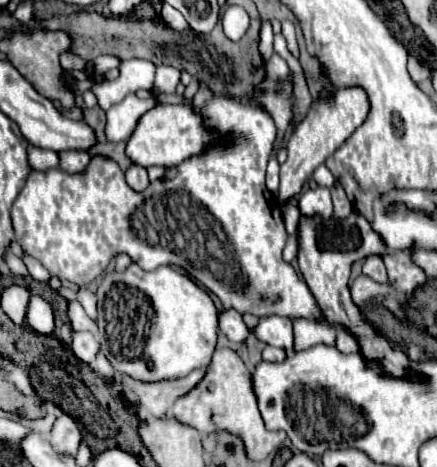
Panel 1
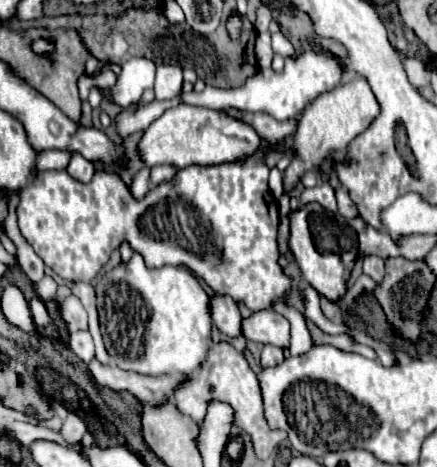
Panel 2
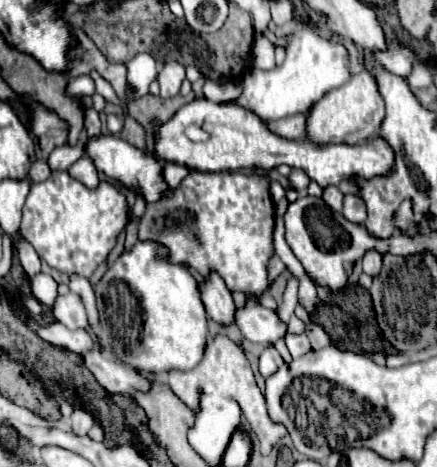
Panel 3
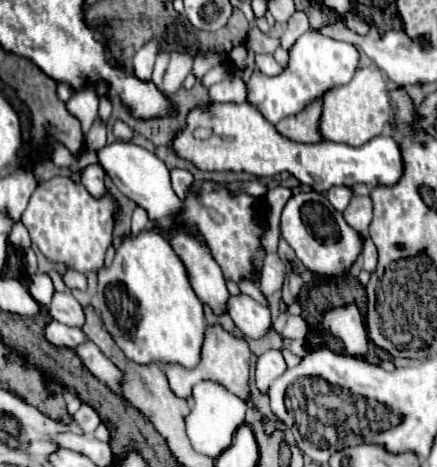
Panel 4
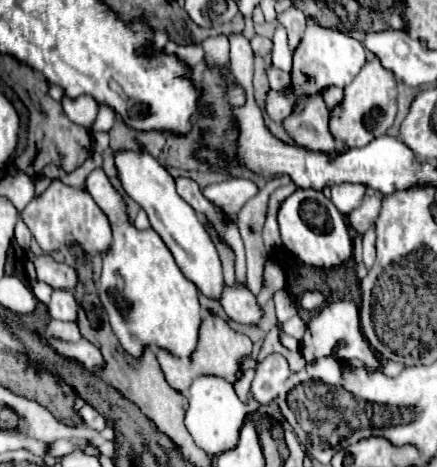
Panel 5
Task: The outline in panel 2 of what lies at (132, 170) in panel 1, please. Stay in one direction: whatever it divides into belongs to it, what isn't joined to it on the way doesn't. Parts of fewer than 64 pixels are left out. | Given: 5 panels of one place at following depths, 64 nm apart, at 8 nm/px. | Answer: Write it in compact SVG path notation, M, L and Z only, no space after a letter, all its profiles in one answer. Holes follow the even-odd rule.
M142 168L142 170L134 176L134 182L132 182L132 194L134 194L136 200L142 200L142 198L148 194L148 190L150 190L148 180L150 180L150 170L148 170L148 168Z

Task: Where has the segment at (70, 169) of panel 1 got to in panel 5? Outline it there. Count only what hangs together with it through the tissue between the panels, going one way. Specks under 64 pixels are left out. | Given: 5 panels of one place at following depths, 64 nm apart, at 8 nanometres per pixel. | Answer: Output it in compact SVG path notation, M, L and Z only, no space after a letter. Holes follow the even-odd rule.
M102 168L88 176L88 194L110 220L114 234L114 240L104 254L98 294L102 306L108 310L110 324L122 348L132 356L140 356L144 346L158 346L174 356L188 358L196 348L200 328L200 302L196 286L184 276L184 272L180 272L180 266L156 230L138 230L128 220L126 200L110 184Z

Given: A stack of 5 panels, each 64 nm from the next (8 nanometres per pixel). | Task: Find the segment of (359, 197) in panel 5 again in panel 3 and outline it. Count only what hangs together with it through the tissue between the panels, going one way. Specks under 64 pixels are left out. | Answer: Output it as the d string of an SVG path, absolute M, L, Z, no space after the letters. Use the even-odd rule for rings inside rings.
M328 186L328 188L324 188L324 196L322 196L324 200L326 200L326 204L332 208L332 210L342 210L342 202L344 202L344 194L336 188L336 186Z

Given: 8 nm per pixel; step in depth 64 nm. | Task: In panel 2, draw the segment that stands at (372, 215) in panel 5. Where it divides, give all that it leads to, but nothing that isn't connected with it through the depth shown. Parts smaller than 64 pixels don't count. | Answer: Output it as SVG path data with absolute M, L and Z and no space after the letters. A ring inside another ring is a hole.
M346 188L336 190L336 198L338 198L338 212L344 218L356 218L356 216L360 216L360 212L358 212L356 204L352 202L352 198L348 196L348 190Z

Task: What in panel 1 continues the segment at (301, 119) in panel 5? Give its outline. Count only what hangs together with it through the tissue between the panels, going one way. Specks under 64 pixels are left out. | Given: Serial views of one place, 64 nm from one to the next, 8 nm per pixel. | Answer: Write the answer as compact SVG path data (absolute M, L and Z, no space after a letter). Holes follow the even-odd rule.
M202 86L198 94L194 94L194 110L204 116L204 124L208 128L216 128L222 134L230 134L234 146L210 148L206 150L206 154L194 156L182 162L180 166L170 168L162 180L152 182L144 192L134 192L126 184L124 172L118 168L118 164L102 156L94 156L84 174L68 174L60 168L44 172L32 170L26 180L26 186L20 190L12 206L12 226L16 232L16 240L20 242L22 250L38 258L52 276L66 282L74 282L78 286L86 286L96 276L100 276L114 254L126 252L144 270L156 270L164 264L184 268L192 278L212 290L220 298L224 308L236 308L240 314L280 314L288 318L302 316L316 320L318 310L312 292L304 282L298 280L294 268L282 260L286 230L278 200L274 198L274 194L268 192L264 184L266 164L278 134L272 116L258 106L240 104L234 98L216 96L206 86ZM148 200L150 230L148 234L144 232L138 236L134 232L132 216Z

